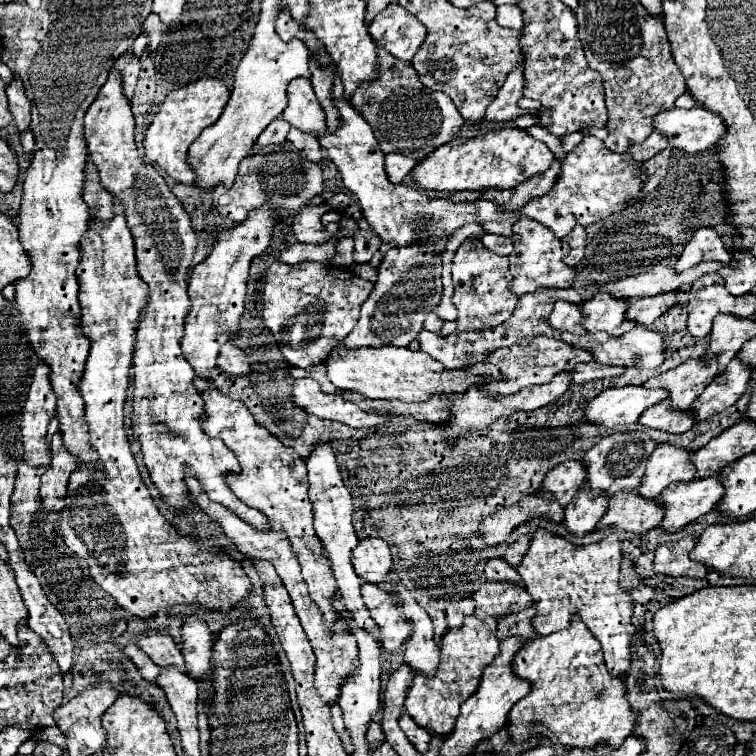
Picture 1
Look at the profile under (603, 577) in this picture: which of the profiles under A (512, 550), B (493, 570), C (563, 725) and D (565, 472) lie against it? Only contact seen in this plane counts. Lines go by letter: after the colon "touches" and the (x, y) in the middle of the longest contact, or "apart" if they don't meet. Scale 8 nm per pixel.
A: touches (524, 553)
B: touches (519, 575)
C: touches (592, 635)
D: apart

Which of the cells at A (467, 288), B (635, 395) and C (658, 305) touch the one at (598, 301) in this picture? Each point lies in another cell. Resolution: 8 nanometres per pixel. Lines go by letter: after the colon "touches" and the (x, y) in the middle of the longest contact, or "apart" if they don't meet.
A: apart
B: apart
C: touches (627, 317)

